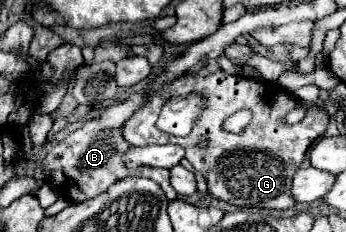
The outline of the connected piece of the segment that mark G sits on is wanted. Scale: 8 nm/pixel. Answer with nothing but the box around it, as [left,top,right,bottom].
[123,70,329,210]

